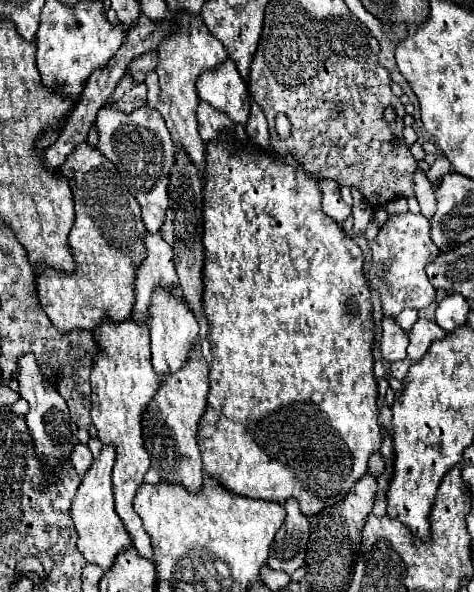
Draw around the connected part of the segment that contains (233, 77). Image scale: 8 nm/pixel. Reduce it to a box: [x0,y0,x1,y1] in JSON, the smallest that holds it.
[197,59,251,125]

